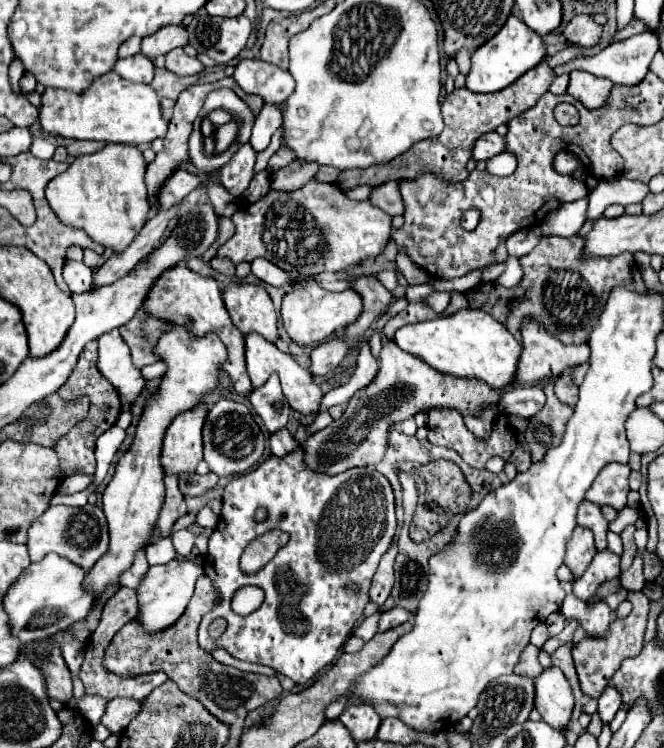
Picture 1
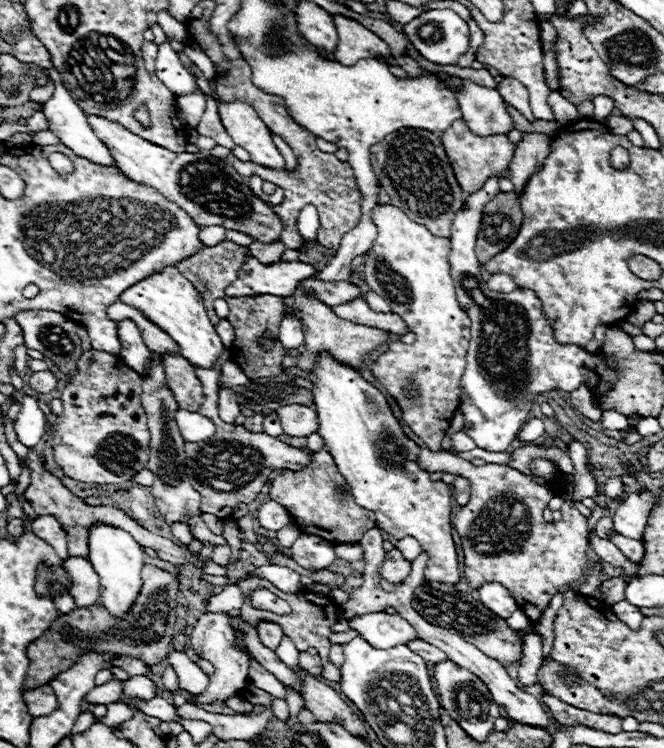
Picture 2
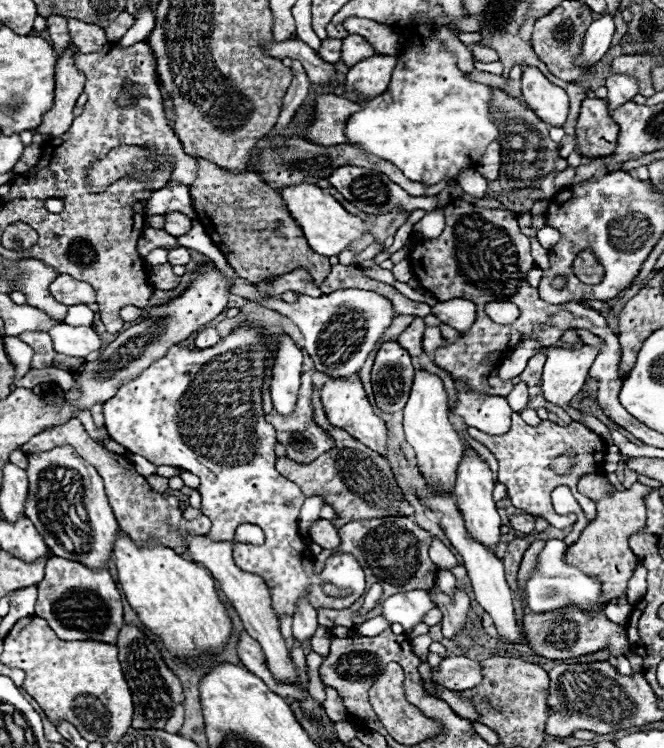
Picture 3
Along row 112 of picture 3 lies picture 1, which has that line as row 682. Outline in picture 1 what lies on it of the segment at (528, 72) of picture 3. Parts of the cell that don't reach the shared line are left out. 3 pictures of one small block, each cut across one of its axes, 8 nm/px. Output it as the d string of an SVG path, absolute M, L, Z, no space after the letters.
M552 666L536 678L536 710L542 720L558 732L568 728L574 710L574 696L560 668Z

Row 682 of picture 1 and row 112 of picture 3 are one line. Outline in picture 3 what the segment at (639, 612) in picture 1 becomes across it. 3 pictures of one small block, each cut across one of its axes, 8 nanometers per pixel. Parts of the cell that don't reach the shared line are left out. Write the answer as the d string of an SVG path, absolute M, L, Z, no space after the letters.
M586 98L576 124L576 150L584 158L610 156L614 154L616 142L618 126L610 116L606 100Z

